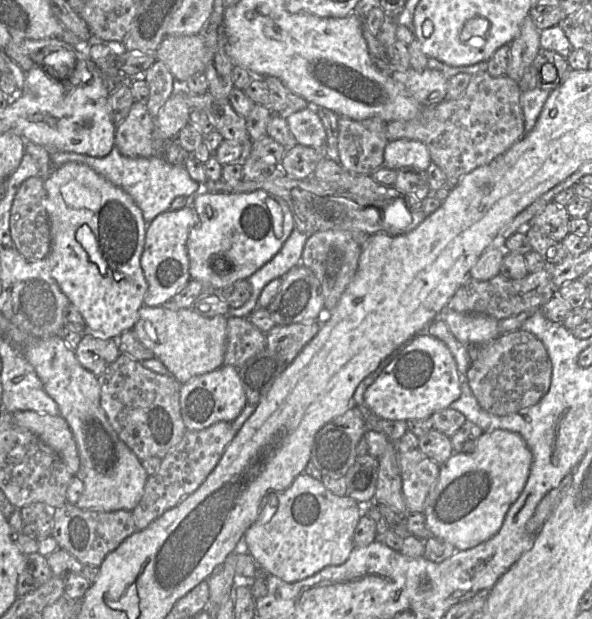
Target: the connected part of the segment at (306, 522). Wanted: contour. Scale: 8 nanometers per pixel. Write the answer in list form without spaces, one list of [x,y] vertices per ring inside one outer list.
[[[304,473],[276,496],[278,506],[270,520],[259,518],[244,535],[245,550],[258,568],[286,583],[295,583],[348,560],[355,547],[354,531],[363,515],[361,504],[348,495],[331,493],[321,481]]]

